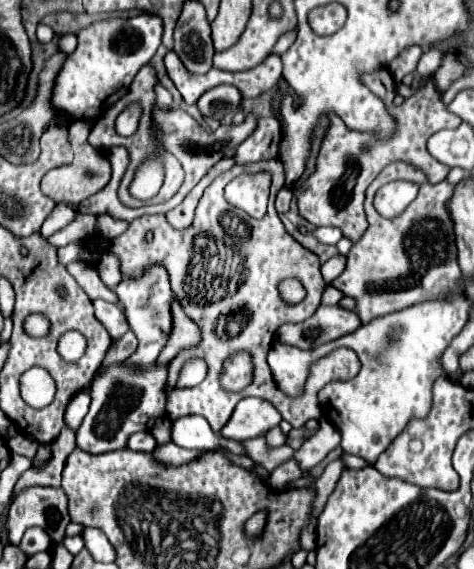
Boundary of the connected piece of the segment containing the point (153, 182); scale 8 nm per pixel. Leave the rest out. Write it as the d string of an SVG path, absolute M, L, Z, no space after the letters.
M151 159L151 161L147 161L145 165L139 167L129 191L137 199L149 199L159 191L161 181L163 181L163 169L157 161Z

